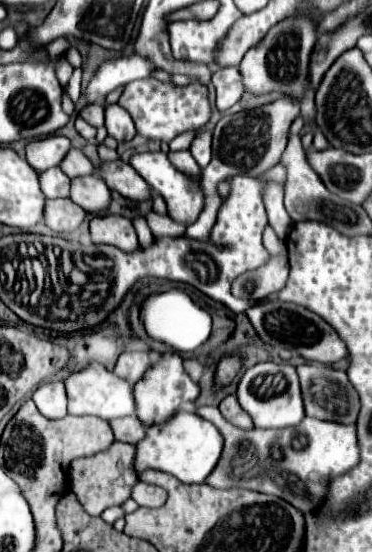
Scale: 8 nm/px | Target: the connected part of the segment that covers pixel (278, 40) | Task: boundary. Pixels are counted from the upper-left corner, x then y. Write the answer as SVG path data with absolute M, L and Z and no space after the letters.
M303 16L287 18L271 28L271 32L261 40L261 44L253 46L241 60L239 72L243 78L243 86L251 94L269 94L281 92L285 96L297 98L303 118L311 120L315 114L315 90L309 86L309 56L315 44L317 28L311 20Z

